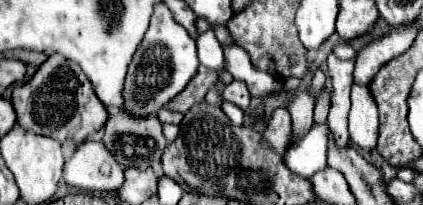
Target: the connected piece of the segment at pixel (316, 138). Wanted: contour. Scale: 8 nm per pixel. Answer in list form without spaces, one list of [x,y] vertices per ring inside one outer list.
[[[315,124],[309,134],[285,152],[285,164],[293,174],[311,178],[327,166],[327,124]]]

